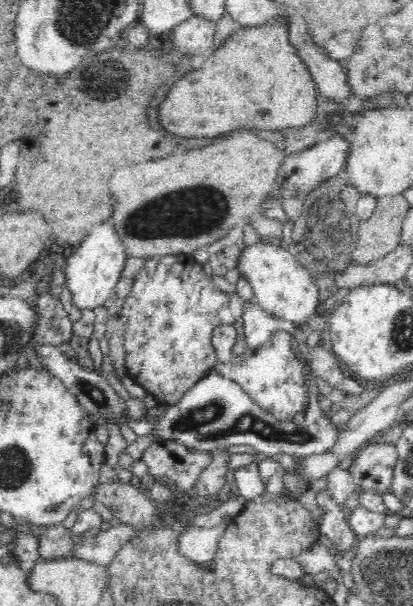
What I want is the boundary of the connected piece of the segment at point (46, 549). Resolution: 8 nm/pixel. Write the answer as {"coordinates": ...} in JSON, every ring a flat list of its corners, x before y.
{"coordinates":[[50,525,37,536,37,550,44,560,66,558,75,546,76,535,63,525]]}

